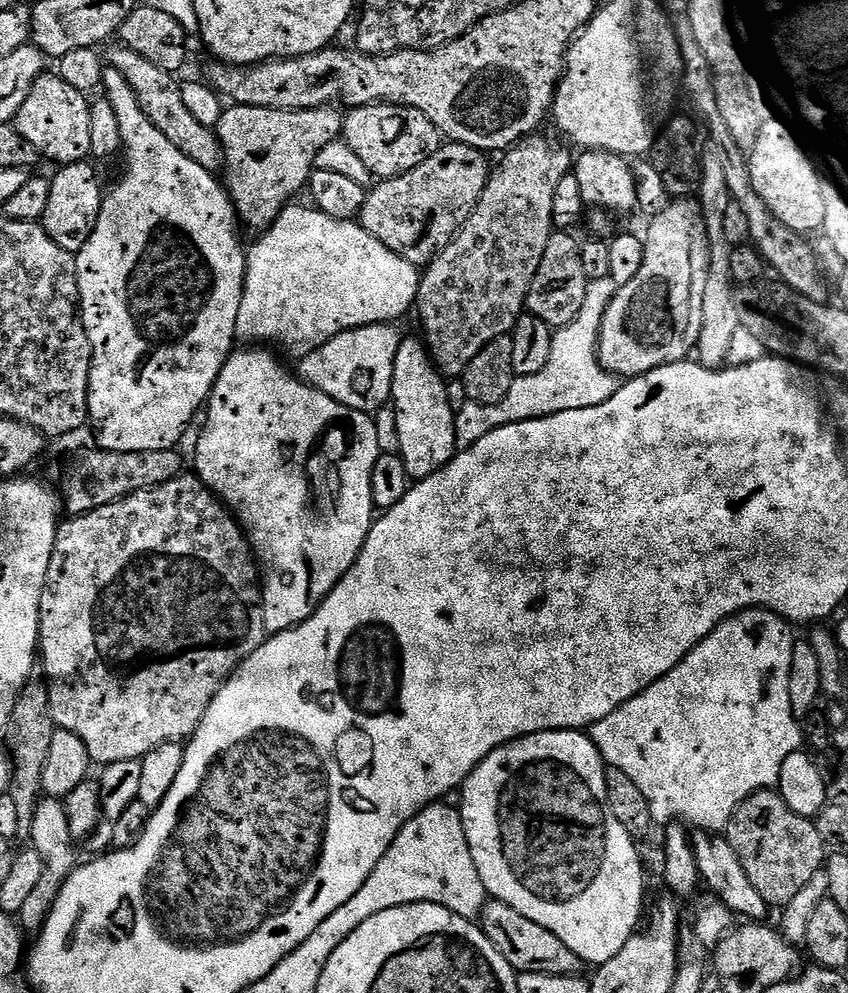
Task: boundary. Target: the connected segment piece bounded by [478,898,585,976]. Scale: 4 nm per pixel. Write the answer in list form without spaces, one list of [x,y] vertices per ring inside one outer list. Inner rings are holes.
[[[485,899],[478,923],[486,934],[486,938],[494,942],[498,954],[502,954],[502,958],[506,958],[506,962],[510,962],[510,966],[515,968],[517,973],[570,976],[579,973],[585,967],[584,960],[578,958],[578,954],[574,954],[574,950],[570,950],[570,946],[566,946],[562,938],[550,934],[546,926],[538,926],[538,922],[530,922],[530,918],[522,918],[522,914],[506,906],[506,902]]]

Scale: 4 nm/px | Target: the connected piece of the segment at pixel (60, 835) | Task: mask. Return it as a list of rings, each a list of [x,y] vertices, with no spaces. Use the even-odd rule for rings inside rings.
[[[43,797],[36,804],[34,821],[31,826],[31,847],[43,860],[42,879],[34,886],[34,891],[26,898],[25,905],[18,910],[18,920],[21,927],[30,932],[43,927],[57,894],[61,890],[66,877],[77,867],[75,838],[69,832],[68,820],[64,803],[59,798]]]

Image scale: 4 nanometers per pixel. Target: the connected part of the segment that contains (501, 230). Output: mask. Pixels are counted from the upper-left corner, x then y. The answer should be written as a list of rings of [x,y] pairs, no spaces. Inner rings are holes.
[[[525,138],[518,144],[513,144],[499,157],[500,165],[491,169],[486,186],[474,206],[474,210],[467,216],[464,223],[460,226],[460,231],[453,236],[452,241],[444,248],[440,249],[431,260],[428,261],[420,277],[420,285],[417,286],[416,299],[414,303],[414,312],[420,315],[420,328],[422,339],[427,347],[428,355],[433,364],[445,377],[459,377],[465,366],[478,354],[478,350],[485,348],[490,342],[494,342],[499,336],[506,336],[511,333],[512,328],[516,325],[517,316],[521,315],[526,308],[526,297],[528,294],[528,283],[532,280],[532,275],[537,270],[537,264],[542,256],[542,250],[546,248],[546,242],[552,237],[554,227],[552,220],[552,211],[554,205],[555,187],[564,175],[570,172],[574,160],[570,155],[567,156],[562,149],[556,144],[551,144],[548,140],[536,140],[537,138]]]

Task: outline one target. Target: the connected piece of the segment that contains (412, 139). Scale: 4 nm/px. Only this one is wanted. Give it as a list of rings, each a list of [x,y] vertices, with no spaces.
[[[363,104],[360,108],[351,109],[344,117],[344,131],[342,140],[348,144],[350,150],[354,150],[366,170],[376,178],[387,178],[389,176],[401,176],[414,166],[418,166],[431,152],[435,152],[442,143],[440,131],[422,114],[422,110],[407,108],[404,104]]]

